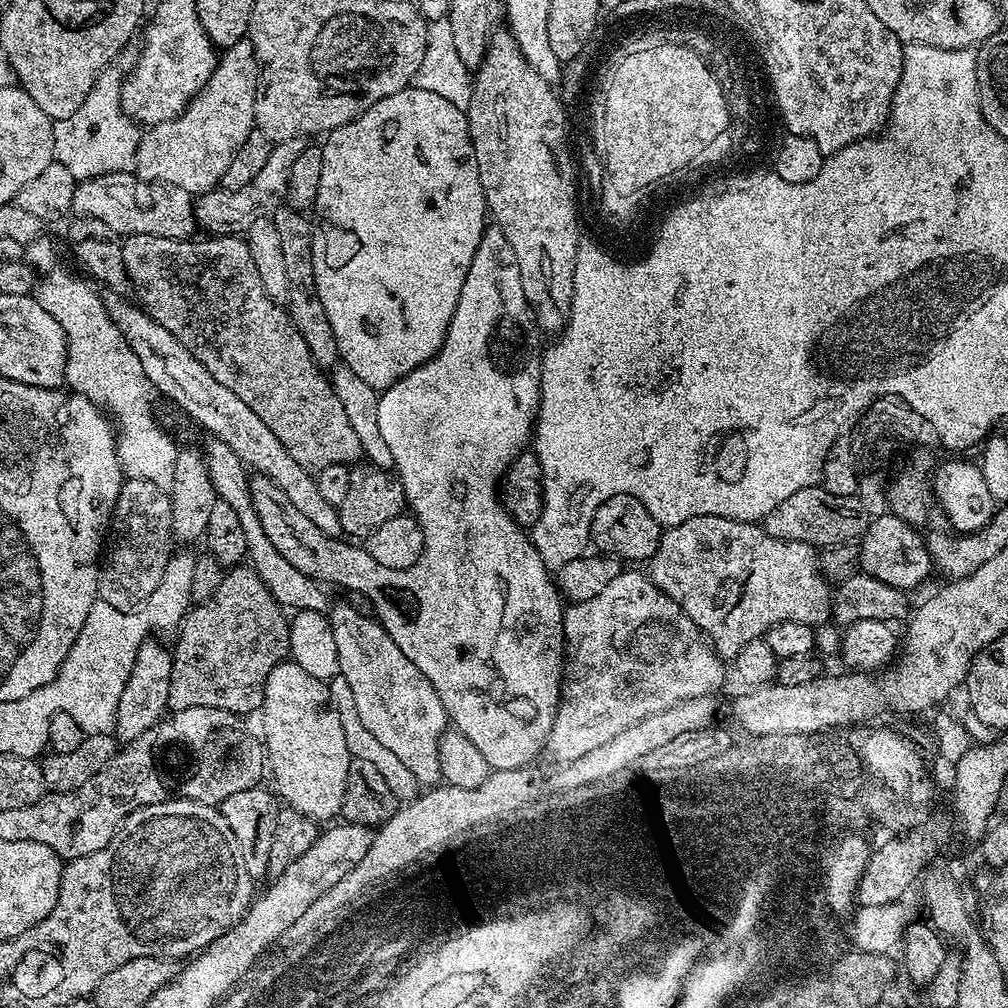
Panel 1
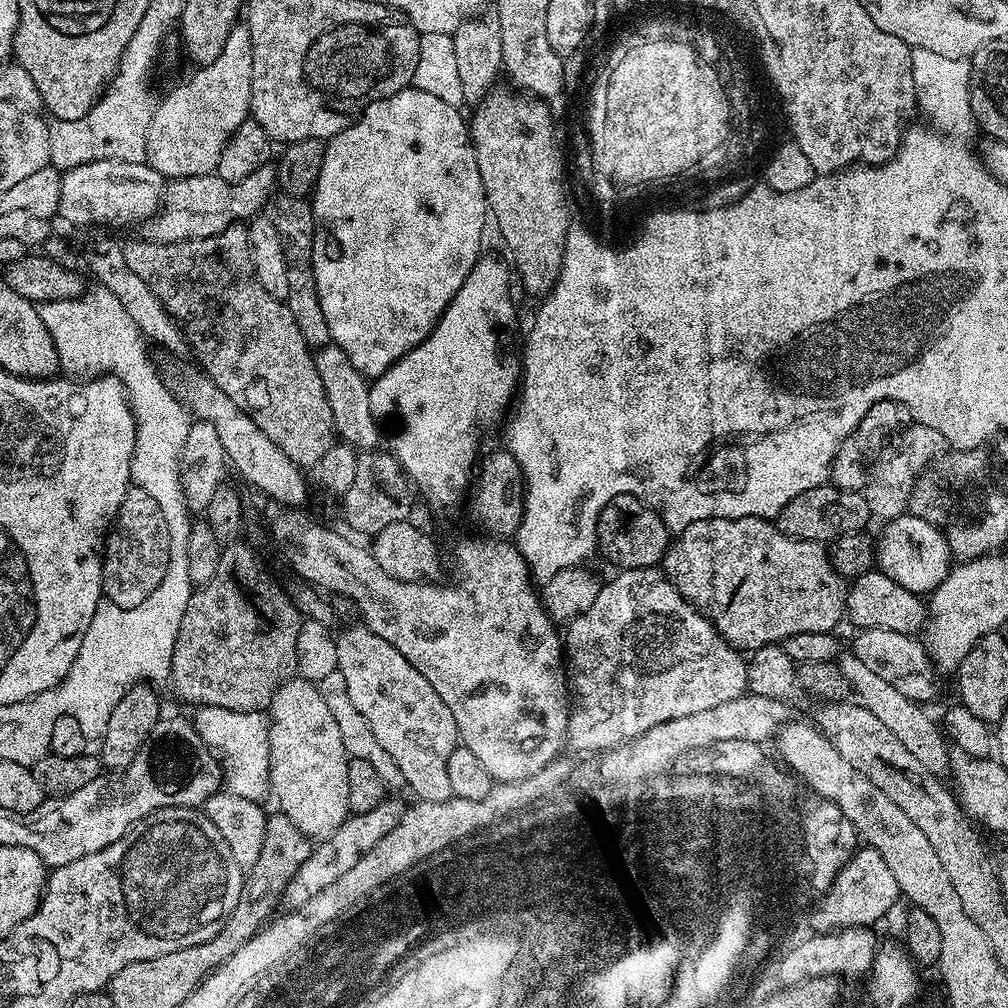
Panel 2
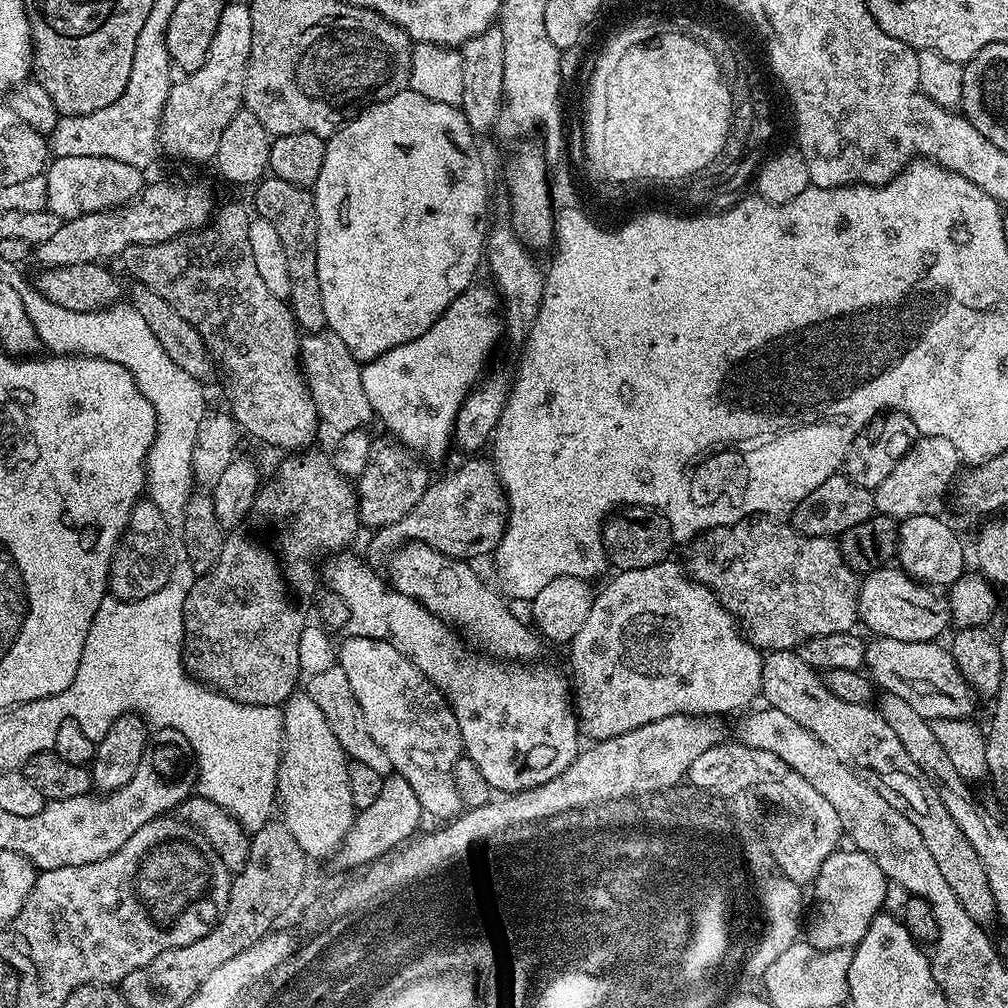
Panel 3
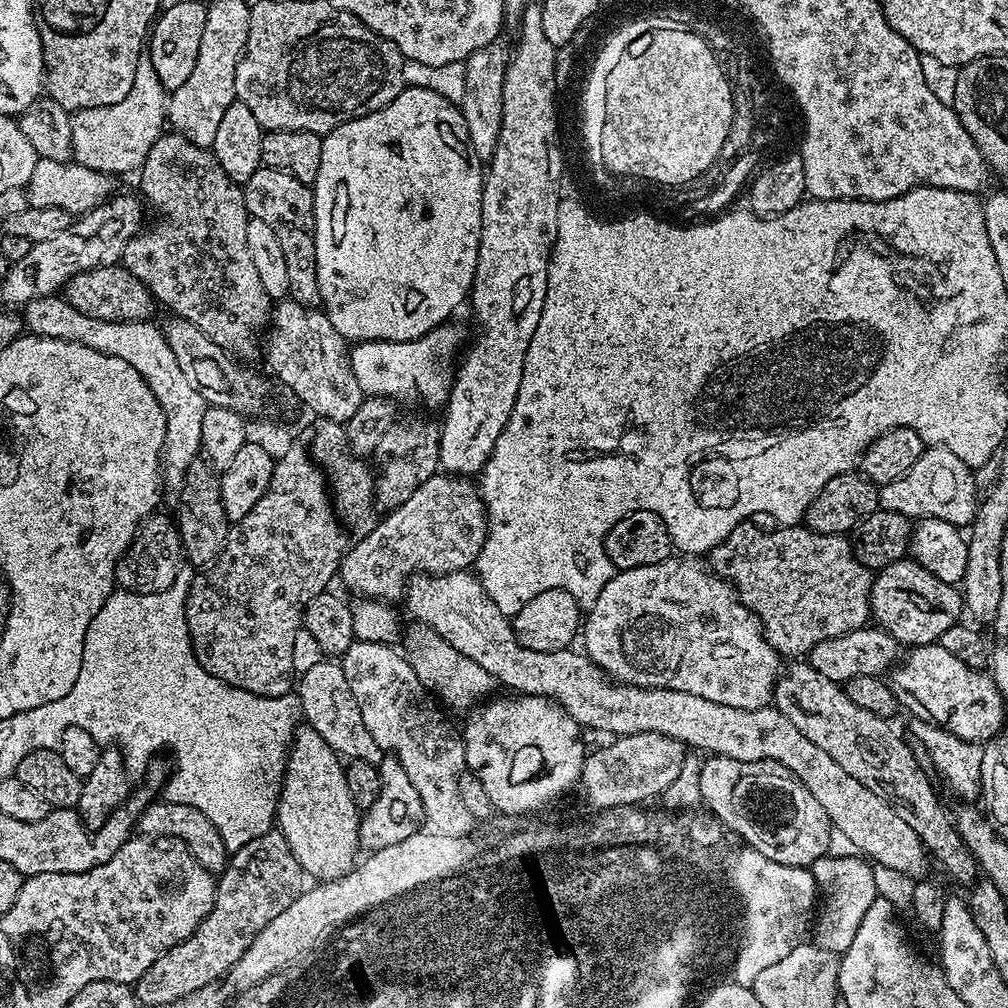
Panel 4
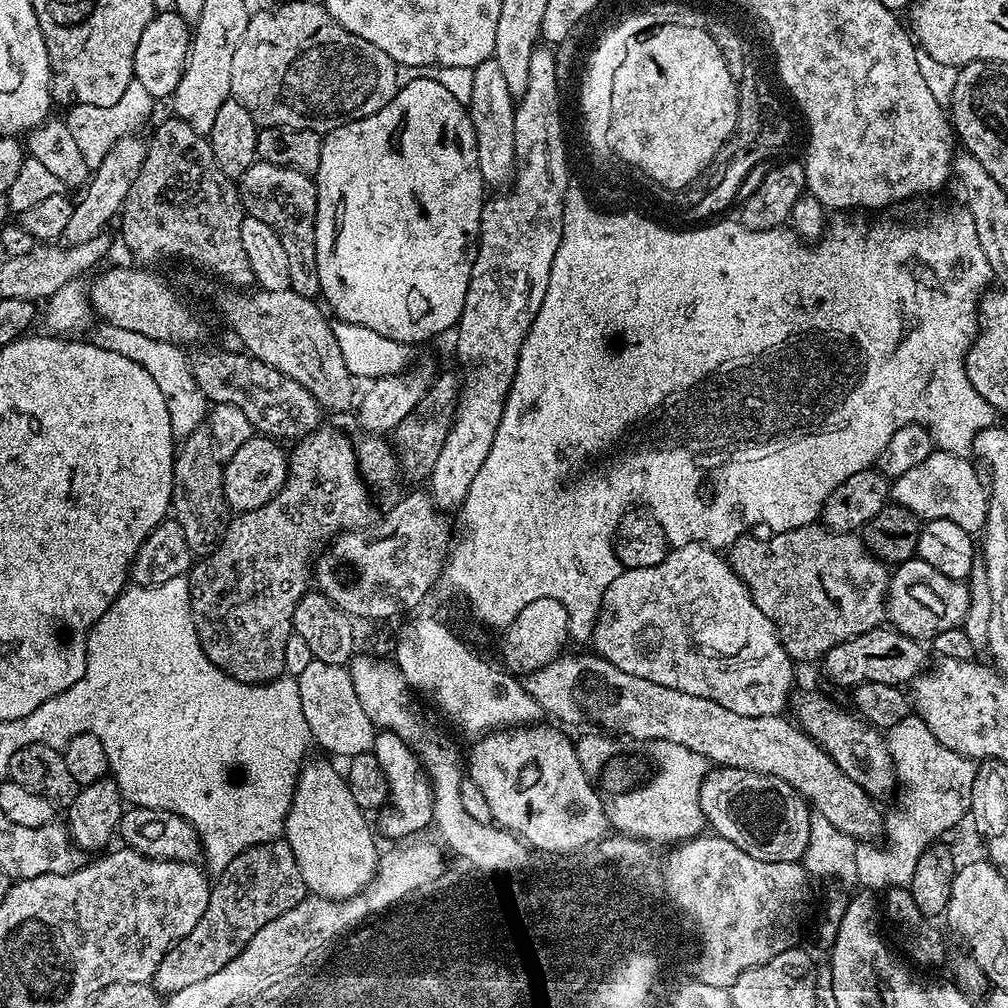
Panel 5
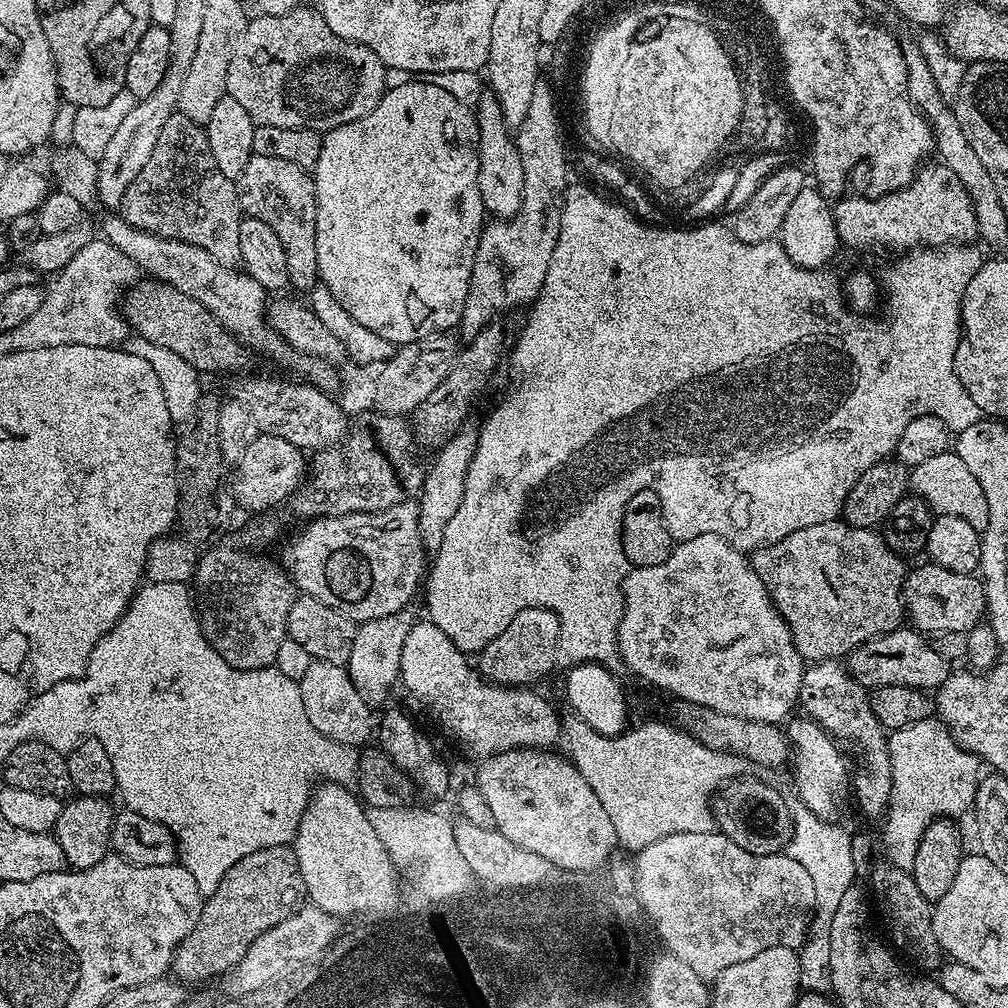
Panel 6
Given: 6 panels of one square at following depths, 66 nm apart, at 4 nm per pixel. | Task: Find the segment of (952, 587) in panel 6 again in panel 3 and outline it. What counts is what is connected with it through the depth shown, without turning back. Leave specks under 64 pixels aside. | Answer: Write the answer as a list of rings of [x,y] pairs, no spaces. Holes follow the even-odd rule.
[[[899,566],[879,568],[867,573],[860,580],[860,597],[858,598],[858,620],[865,624],[873,633],[873,637],[898,638],[898,642],[926,642],[940,638],[952,624],[952,609],[948,607],[947,599],[939,596],[935,587],[921,584],[906,575]]]

